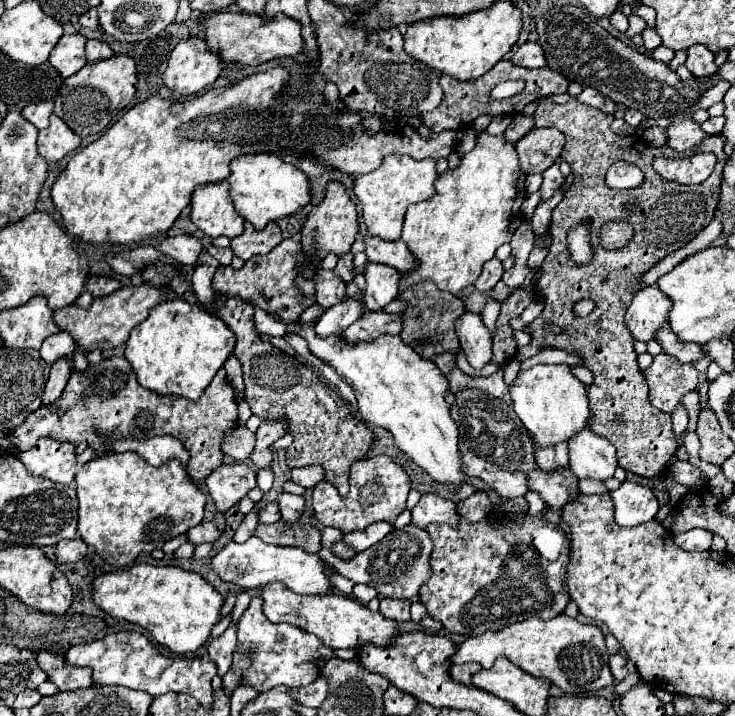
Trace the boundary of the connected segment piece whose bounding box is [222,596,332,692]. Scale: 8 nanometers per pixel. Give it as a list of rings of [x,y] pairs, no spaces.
[[[252,598],[248,610],[238,622],[238,644],[234,650],[234,660],[226,672],[224,690],[234,690],[240,684],[250,684],[258,692],[266,692],[274,686],[308,686],[320,674],[318,660],[332,658],[332,650],[322,644],[314,634],[308,634],[292,624],[272,624],[262,614],[262,598]]]

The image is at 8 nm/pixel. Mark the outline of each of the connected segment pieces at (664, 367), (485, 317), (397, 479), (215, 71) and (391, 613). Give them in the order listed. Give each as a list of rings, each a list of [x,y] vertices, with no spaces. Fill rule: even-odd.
[[[664,352],[658,354],[642,374],[650,388],[650,402],[666,414],[676,410],[686,392],[698,388],[698,370],[692,364],[680,364]]]
[[[491,300],[487,302],[481,313],[482,320],[490,330],[492,337],[494,336],[495,323],[500,313],[500,306],[501,304],[499,302]]]
[[[374,456],[366,460],[358,460],[350,470],[350,492],[346,498],[338,494],[334,486],[328,482],[320,482],[312,488],[312,504],[314,514],[324,526],[340,528],[342,532],[364,530],[366,526],[386,520],[394,522],[396,516],[406,508],[406,498],[410,492],[408,474],[390,458],[390,456]]]
[[[192,36],[178,42],[164,72],[164,84],[178,96],[194,96],[222,72],[222,58],[210,50],[206,40]]]
[[[384,598],[380,602],[380,612],[396,622],[406,622],[410,620],[410,600],[394,600],[394,598]]]

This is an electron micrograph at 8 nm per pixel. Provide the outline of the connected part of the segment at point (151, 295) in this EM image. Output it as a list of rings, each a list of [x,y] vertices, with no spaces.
[[[140,284],[140,286],[124,286],[120,290],[116,290],[114,294],[110,294],[108,298],[96,298],[92,302],[92,306],[88,310],[78,308],[78,306],[66,306],[60,310],[54,310],[54,322],[60,330],[70,332],[74,342],[88,354],[90,350],[94,350],[94,346],[108,346],[108,348],[116,348],[122,346],[132,328],[138,326],[138,322],[142,322],[146,318],[146,314],[150,312],[152,306],[164,302],[166,294],[162,290],[156,290],[154,286],[148,284]]]

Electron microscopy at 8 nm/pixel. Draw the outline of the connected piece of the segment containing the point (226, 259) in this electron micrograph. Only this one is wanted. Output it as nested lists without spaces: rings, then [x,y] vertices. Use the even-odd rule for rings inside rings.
[[[210,246],[206,252],[212,254],[222,266],[230,266],[230,260],[232,260],[232,256],[234,256],[230,248],[218,248],[218,246]]]

